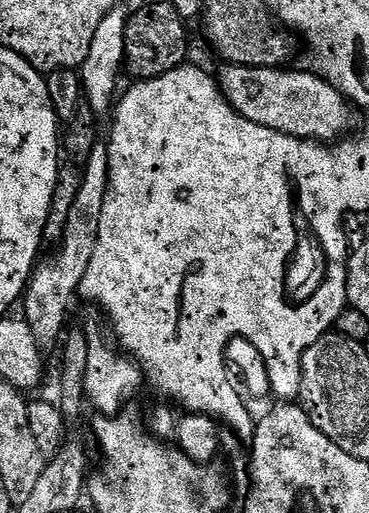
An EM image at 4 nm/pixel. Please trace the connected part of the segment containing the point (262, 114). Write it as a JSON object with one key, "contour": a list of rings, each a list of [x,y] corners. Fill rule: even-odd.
{"contour":[[[225,64],[219,75],[219,87],[225,96],[224,103],[230,109],[238,112],[243,118],[255,122],[259,126],[267,126],[271,130],[279,130],[286,136],[299,136],[304,140],[318,142],[333,142],[344,137],[350,131],[349,112],[350,101],[335,86],[327,83],[322,76],[316,76],[311,70],[305,72],[285,72],[284,67],[279,68],[252,68],[242,64]]]}

